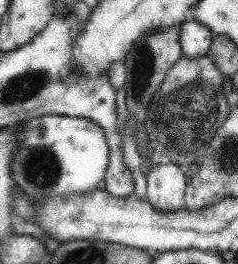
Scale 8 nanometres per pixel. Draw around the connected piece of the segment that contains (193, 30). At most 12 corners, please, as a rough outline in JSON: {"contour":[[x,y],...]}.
{"contour":[[197,21],[179,29],[185,58],[208,55],[213,35]]}

